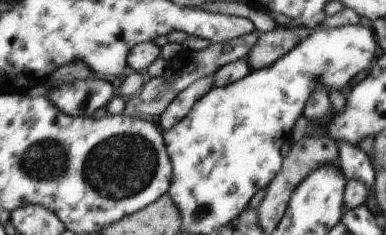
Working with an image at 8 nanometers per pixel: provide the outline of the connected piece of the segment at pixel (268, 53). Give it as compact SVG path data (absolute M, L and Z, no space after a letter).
M298 25L291 26L290 29L285 29L285 26L277 27L273 31L259 35L257 43L253 45L253 49L246 57L249 67L252 71L272 67L275 61L281 59L285 53L289 53L301 41L307 39L311 32L311 29L305 29L305 27Z

